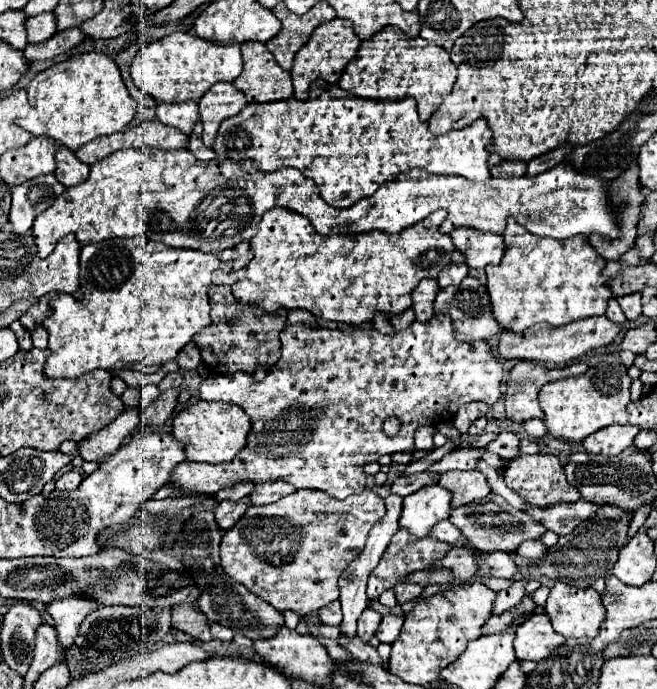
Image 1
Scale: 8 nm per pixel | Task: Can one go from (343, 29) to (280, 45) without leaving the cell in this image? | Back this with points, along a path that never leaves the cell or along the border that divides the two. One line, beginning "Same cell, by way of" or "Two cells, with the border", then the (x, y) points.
Two cells, with the border (290, 71), (292, 70), (297, 52), (305, 47), (305, 44), (311, 39), (313, 32), (321, 24), (330, 22), (336, 17)

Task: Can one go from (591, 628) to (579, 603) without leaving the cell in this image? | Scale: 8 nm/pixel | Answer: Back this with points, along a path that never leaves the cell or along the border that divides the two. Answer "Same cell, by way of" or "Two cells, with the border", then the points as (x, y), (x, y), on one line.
Same cell, by way of (580, 624)

